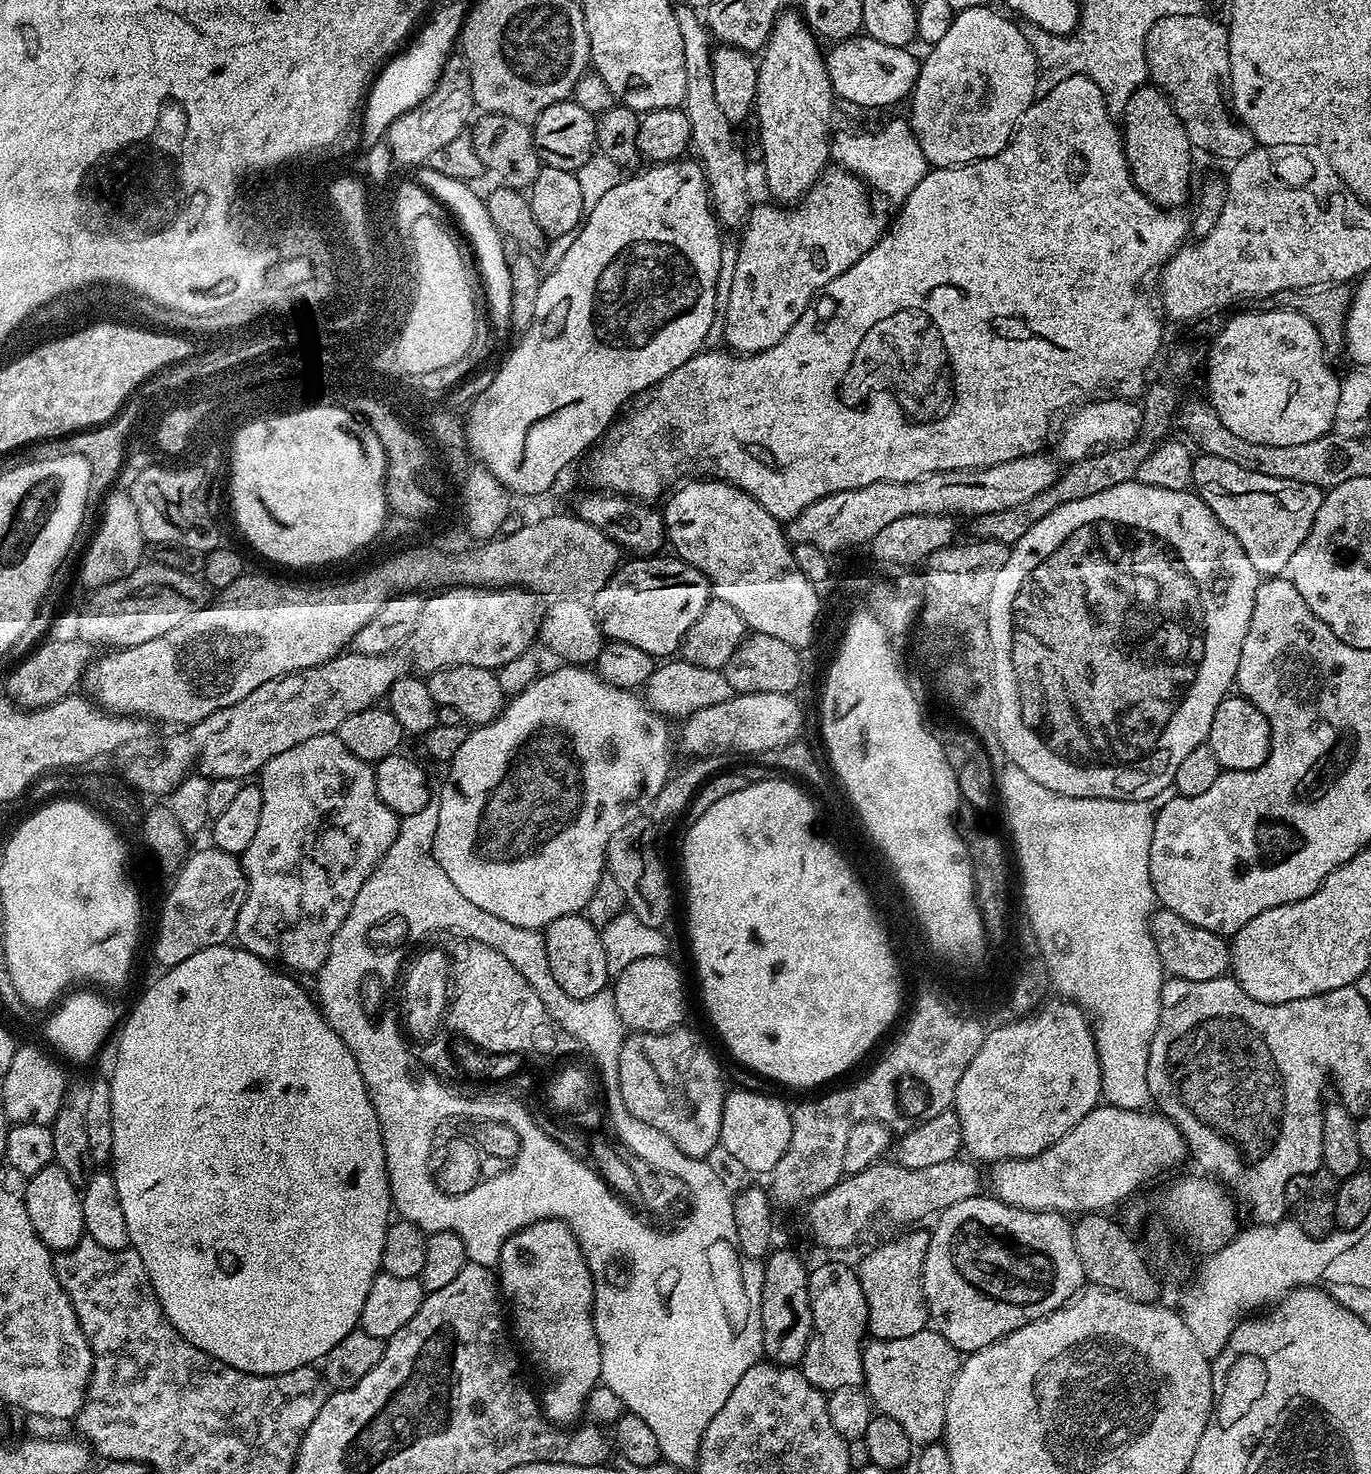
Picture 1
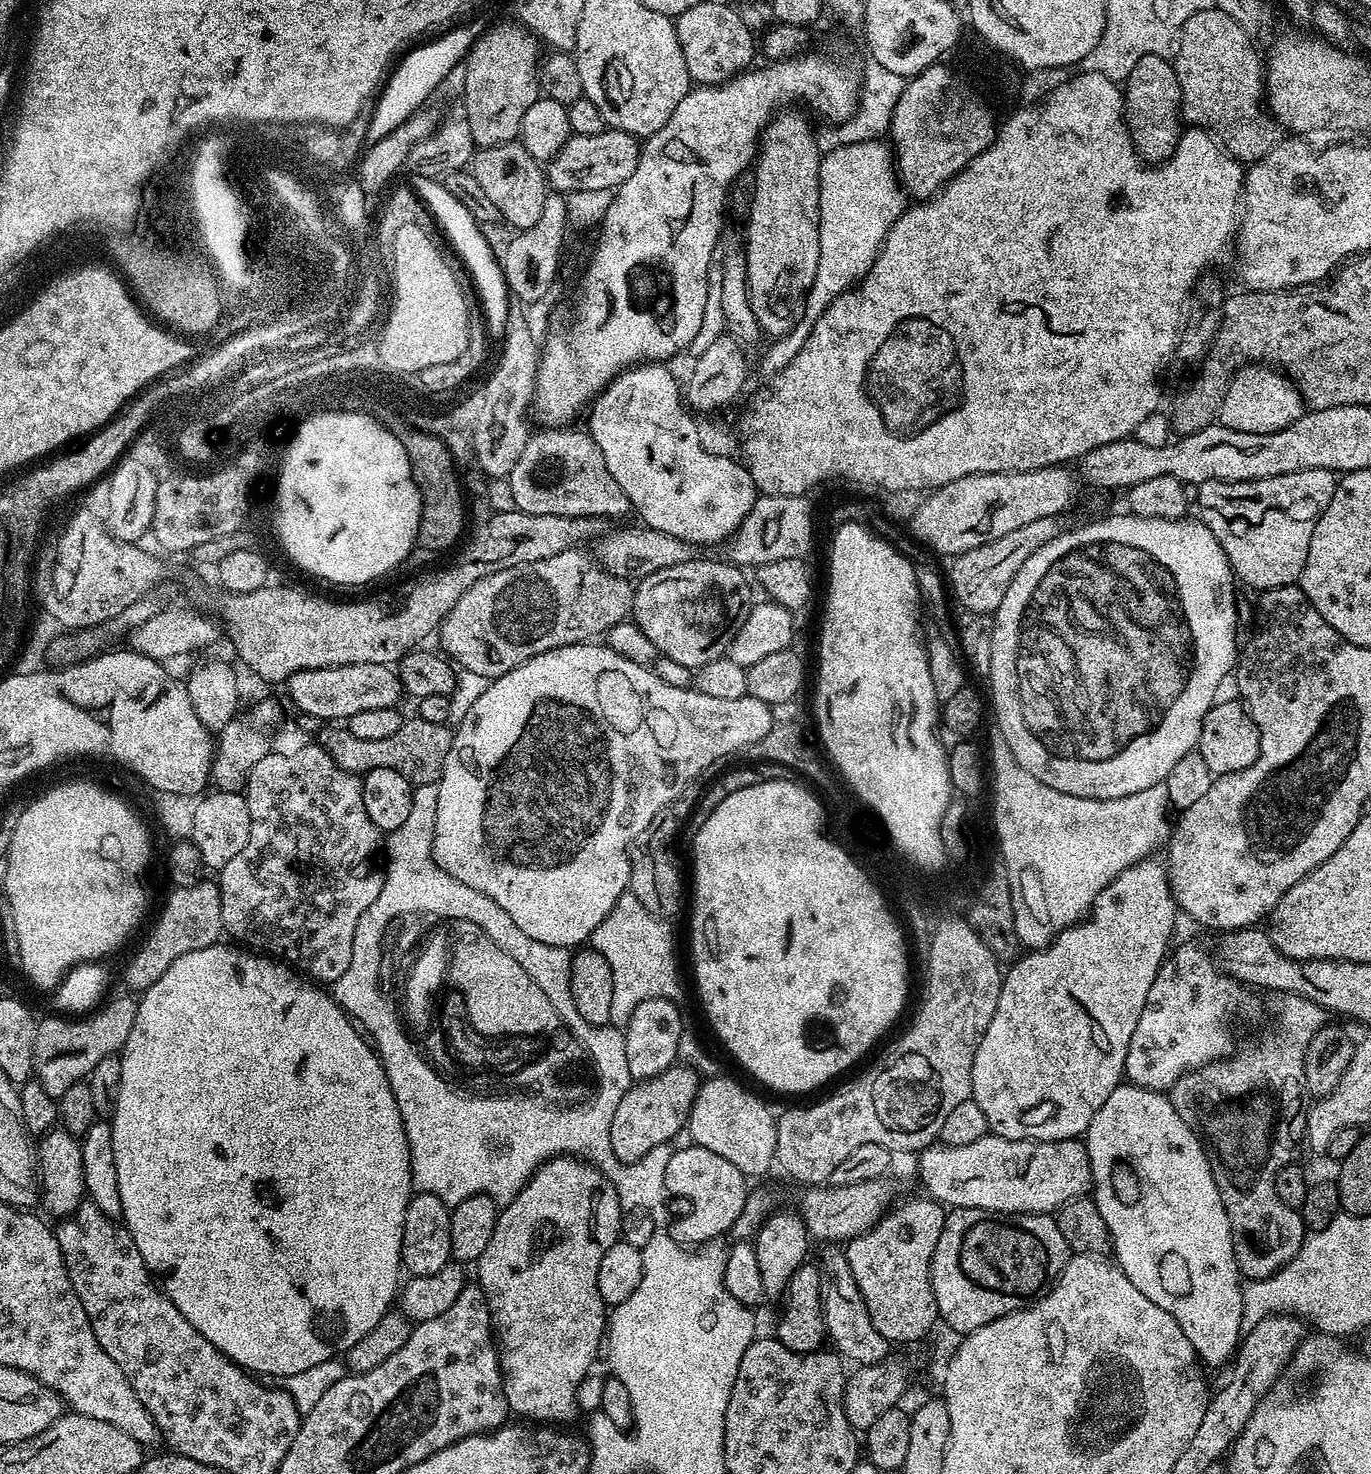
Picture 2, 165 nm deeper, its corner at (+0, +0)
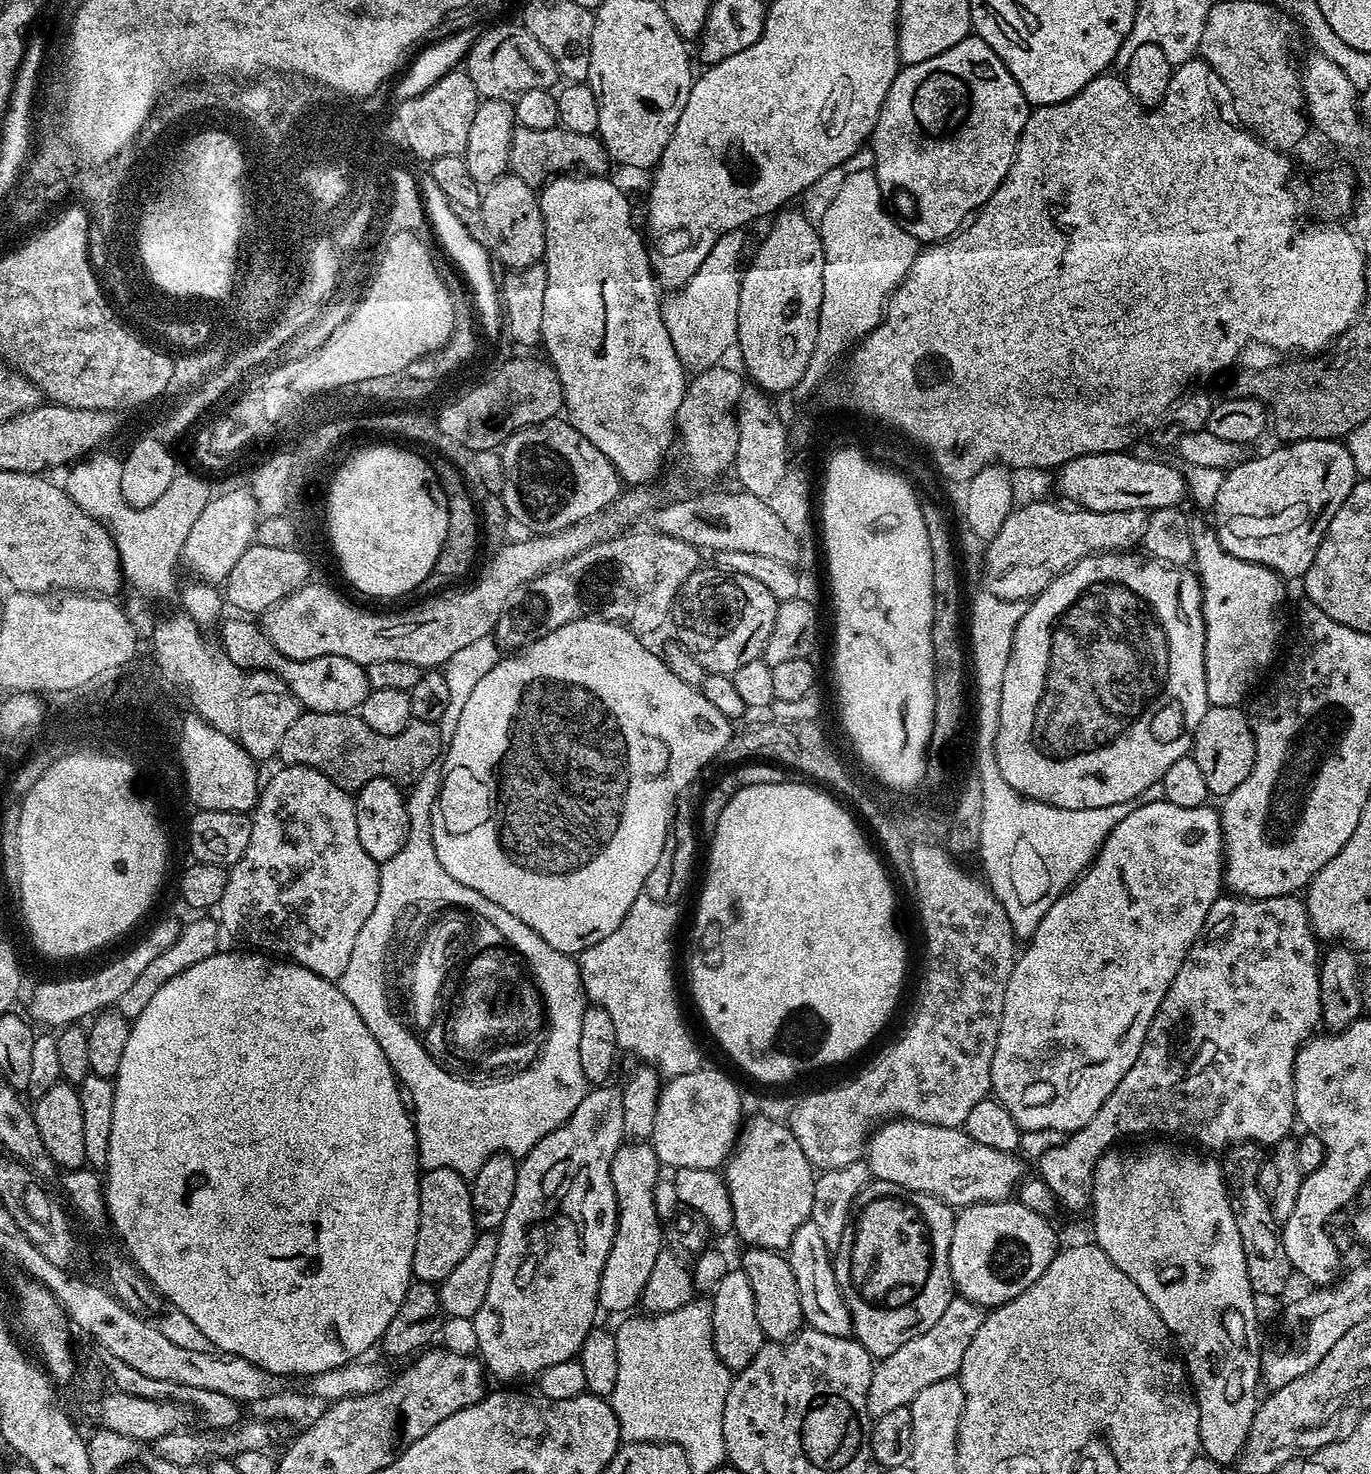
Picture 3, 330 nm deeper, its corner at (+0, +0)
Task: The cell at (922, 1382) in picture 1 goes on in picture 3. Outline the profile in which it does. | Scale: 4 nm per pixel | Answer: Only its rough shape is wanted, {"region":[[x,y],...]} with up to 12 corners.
{"region":[[809,1218],[786,1255],[804,1324],[851,1337],[834,1256]]}

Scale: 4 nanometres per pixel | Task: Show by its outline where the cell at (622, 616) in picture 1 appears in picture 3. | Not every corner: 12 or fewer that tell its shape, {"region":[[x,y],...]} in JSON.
{"region":[[701,567],[674,605],[705,673],[761,659],[778,601],[762,582]]}

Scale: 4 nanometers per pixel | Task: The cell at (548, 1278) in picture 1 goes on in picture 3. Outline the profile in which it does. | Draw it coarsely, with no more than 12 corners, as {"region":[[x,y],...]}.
{"region":[[623,1087],[519,1161],[470,1318],[500,1380],[573,1359],[616,1233]]}

